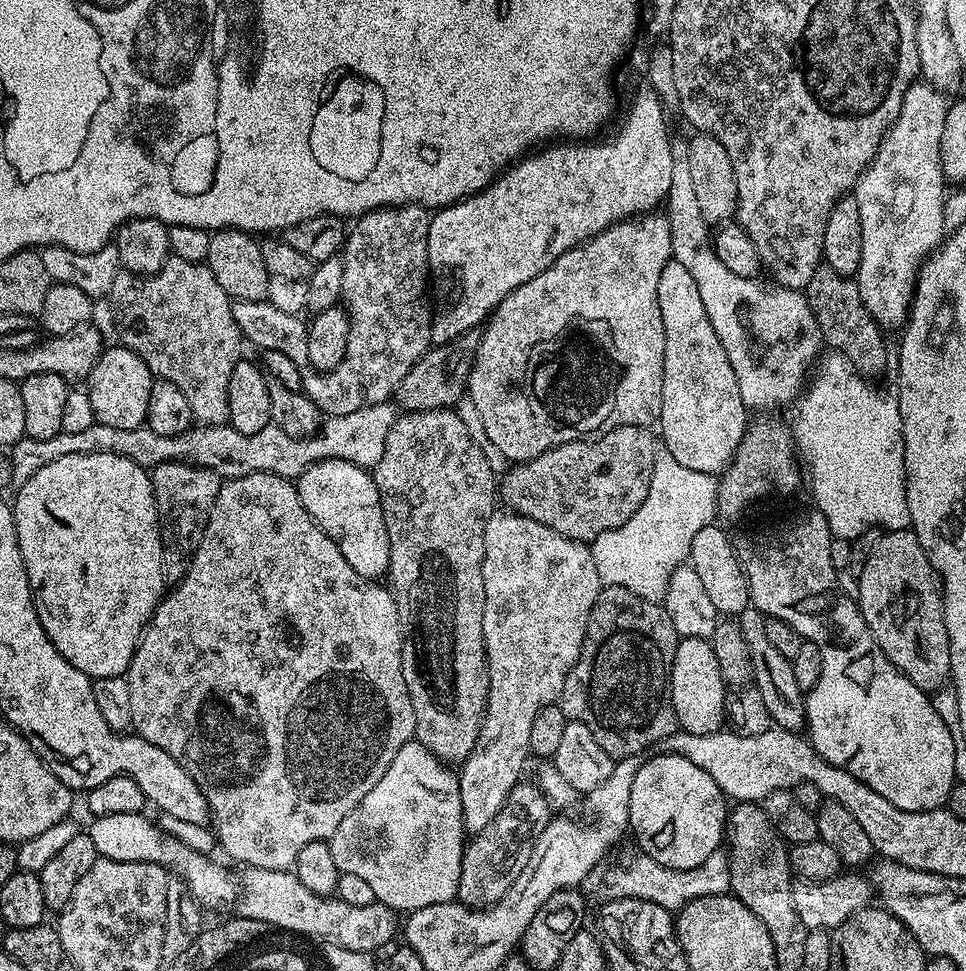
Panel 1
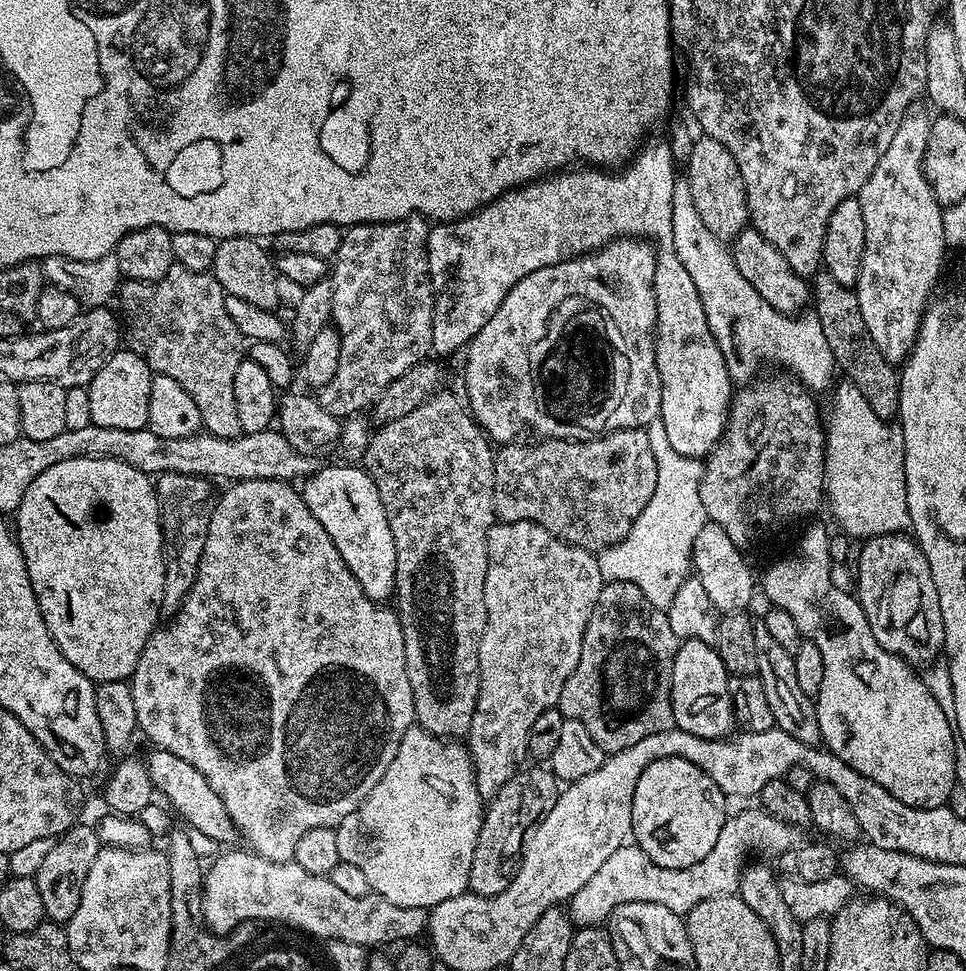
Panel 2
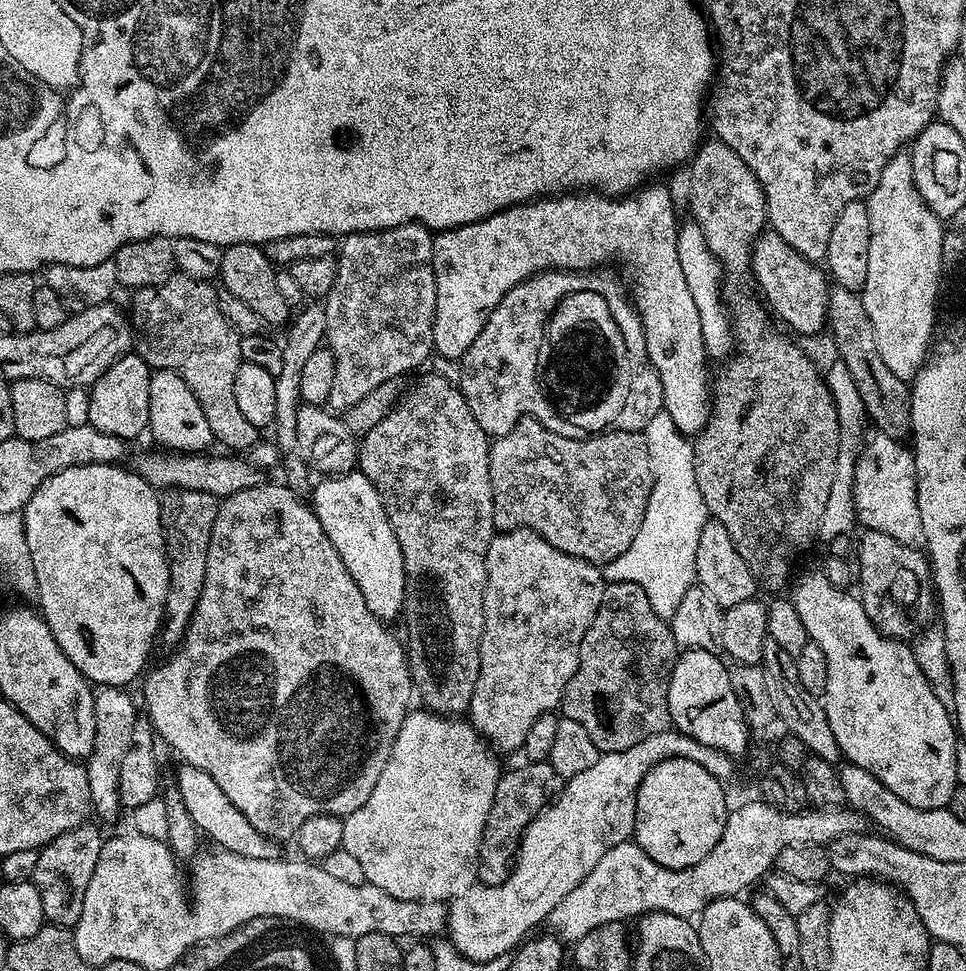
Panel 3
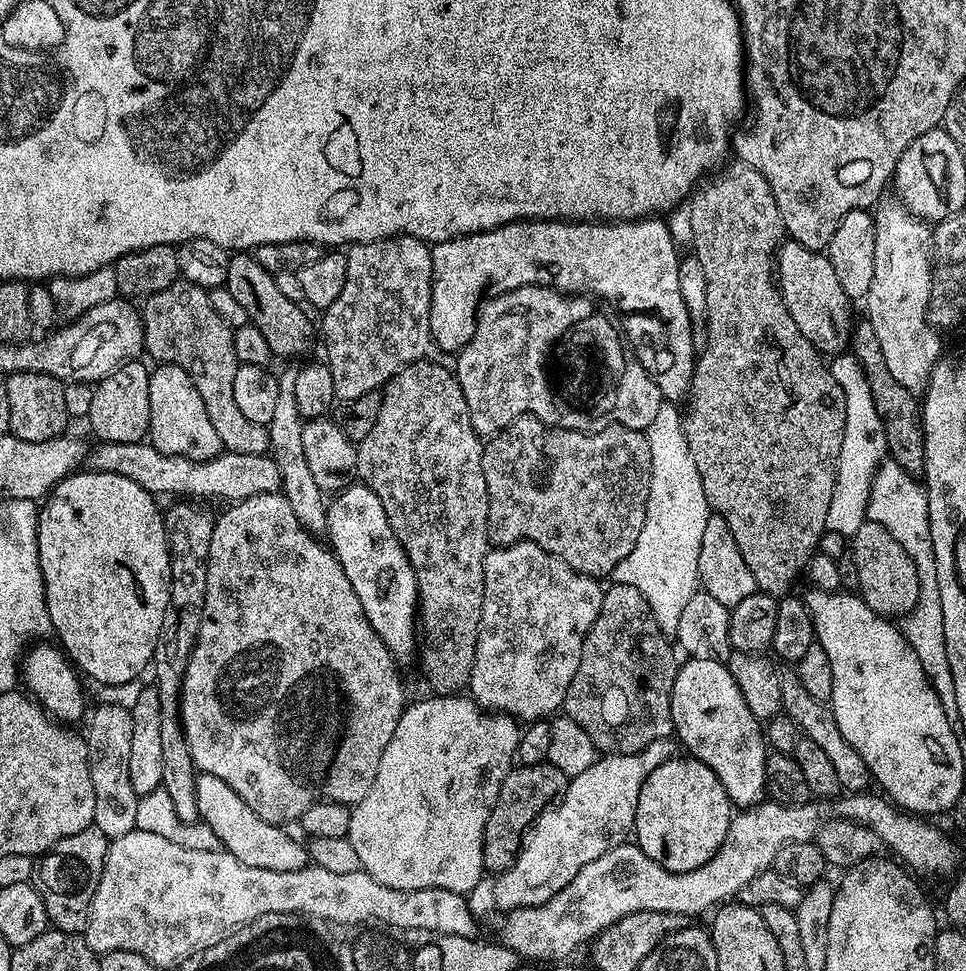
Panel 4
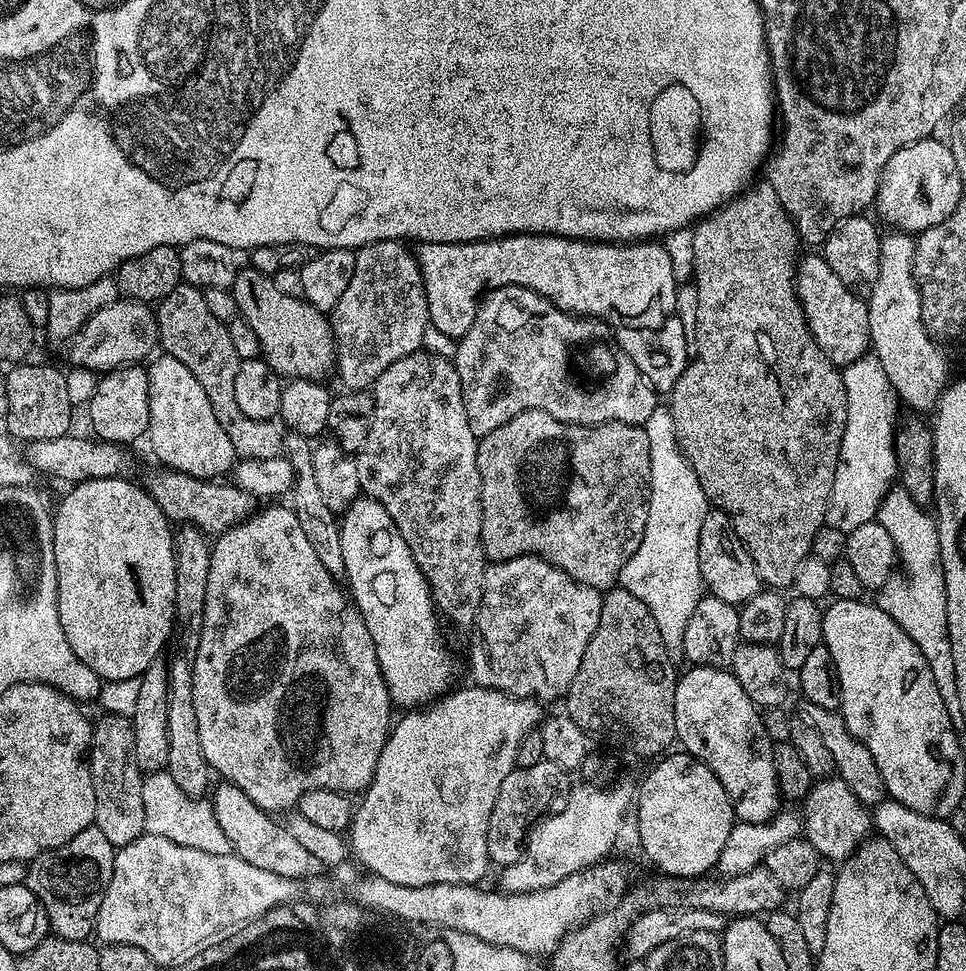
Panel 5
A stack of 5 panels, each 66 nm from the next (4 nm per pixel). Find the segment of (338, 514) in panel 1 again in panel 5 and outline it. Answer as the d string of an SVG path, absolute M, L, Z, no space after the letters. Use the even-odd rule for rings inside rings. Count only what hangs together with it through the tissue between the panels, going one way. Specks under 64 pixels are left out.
M361 495L339 521L346 588L366 622L366 630L370 630L393 705L412 710L443 697L453 687L456 664L440 637L441 621L432 600L432 587L418 570L406 538L398 534L386 506L369 496Z

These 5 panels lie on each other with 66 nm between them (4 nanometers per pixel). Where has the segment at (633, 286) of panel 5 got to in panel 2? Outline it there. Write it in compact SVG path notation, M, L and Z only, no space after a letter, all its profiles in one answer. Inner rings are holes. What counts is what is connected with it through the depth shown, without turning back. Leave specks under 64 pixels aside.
M667 139L651 140L641 143L636 155L619 171L601 170L595 166L561 170L534 180L531 184L512 188L494 202L460 220L433 223L428 229L428 273L432 279L434 297L432 352L437 357L452 356L459 348L460 351L467 349L476 336L476 329L486 326L486 322L494 318L494 310L502 306L506 294L510 294L512 287L522 282L526 274L534 274L534 270L542 270L542 266L554 266L574 256L582 256L585 252L597 251L611 240L621 240L624 236L643 238L656 249L652 289L656 300L656 365L662 390L658 419L666 426L666 438L670 438L670 444L674 450L678 450L678 454L704 458L715 450L717 442L724 436L734 383L727 372L726 359L711 333L697 287L675 254L672 207L678 165L672 160Z

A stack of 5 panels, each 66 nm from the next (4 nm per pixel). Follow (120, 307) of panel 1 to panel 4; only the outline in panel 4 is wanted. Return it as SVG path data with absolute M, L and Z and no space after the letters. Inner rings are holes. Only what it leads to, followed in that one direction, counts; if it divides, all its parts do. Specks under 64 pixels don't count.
M181 278L166 286L166 290L158 290L158 294L147 297L143 304L144 352L152 355L153 361L176 364L190 374L202 398L202 406L206 406L206 414L210 414L210 426L214 426L221 449L234 454L267 453L270 449L267 427L245 418L234 399L234 374L238 365L234 354L233 329L222 322L218 314L214 314L208 289L194 286L189 280Z

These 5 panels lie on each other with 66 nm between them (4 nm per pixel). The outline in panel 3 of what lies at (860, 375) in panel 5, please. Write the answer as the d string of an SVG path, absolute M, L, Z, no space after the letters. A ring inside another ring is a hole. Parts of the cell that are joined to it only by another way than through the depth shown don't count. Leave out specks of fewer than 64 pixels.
M840 359L834 362L824 372L824 377L828 389L831 391L831 396L835 400L835 408L838 410L838 422L840 423L840 453L836 463L834 483L830 486L830 498L826 502L826 510L822 513L822 522L820 523L819 539L827 542L830 538L838 538L838 534L843 532L851 533L853 531L852 524L854 528L857 523L856 507L852 501L852 483L854 482L854 470L856 469L854 450L861 447L862 437L865 435L866 413L864 404L861 402L861 396L854 386L854 380L850 377L850 372L846 370L844 362Z

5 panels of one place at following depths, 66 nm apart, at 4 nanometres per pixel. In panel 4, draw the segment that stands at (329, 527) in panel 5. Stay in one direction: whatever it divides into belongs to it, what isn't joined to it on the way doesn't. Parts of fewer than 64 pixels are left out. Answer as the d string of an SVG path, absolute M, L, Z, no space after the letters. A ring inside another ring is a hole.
M290 366L284 373L279 373L278 379L278 399L275 404L274 418L266 425L270 434L270 455L274 462L278 462L278 468L282 474L282 494L286 502L290 502L290 507L294 509L294 514L298 517L298 522L313 536L320 538L328 530L328 505L326 494L314 482L314 477L310 471L310 466L306 463L306 453L302 446L302 430L304 420L301 417L298 406L294 402L294 378L296 368Z

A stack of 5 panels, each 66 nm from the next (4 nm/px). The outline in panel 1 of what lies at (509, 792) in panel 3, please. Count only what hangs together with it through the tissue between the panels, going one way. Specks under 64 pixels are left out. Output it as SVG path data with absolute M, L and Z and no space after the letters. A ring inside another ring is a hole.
M521 782L513 786L498 814L494 814L490 826L486 826L484 832L475 833L467 841L462 858L462 874L458 878L456 891L459 903L465 904L467 908L489 908L498 903L506 890L514 886L514 878L522 874L530 858L532 849L525 845L535 840L537 832L549 819L548 799L535 783Z

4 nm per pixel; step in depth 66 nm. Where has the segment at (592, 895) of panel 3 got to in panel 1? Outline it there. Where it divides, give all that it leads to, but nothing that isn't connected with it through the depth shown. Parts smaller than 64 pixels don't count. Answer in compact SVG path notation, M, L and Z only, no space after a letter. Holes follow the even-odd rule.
M721 850L710 854L710 858L702 862L702 866L694 866L690 870L674 870L670 866L662 866L662 862L654 862L654 858L636 854L633 860L610 869L604 876L604 884L608 887L607 895L611 899L638 898L669 910L679 910L698 898L722 896L729 891L728 853Z

